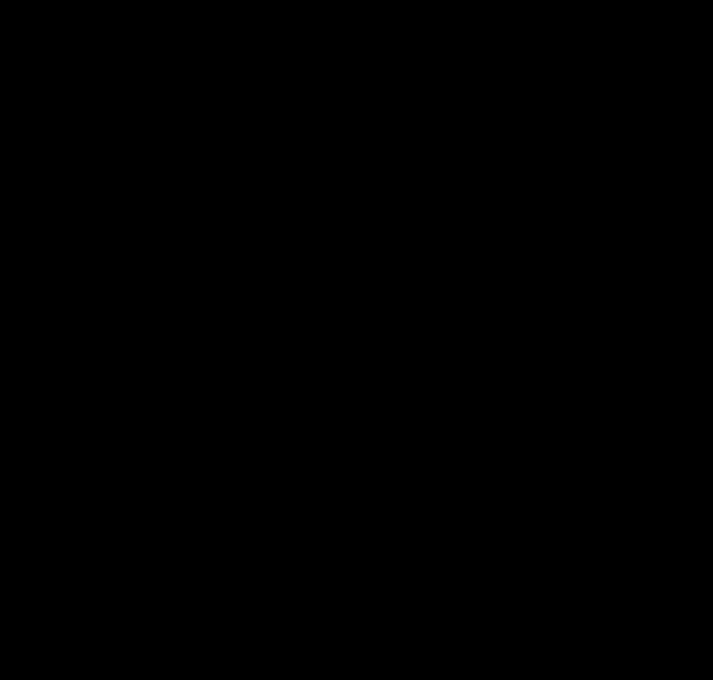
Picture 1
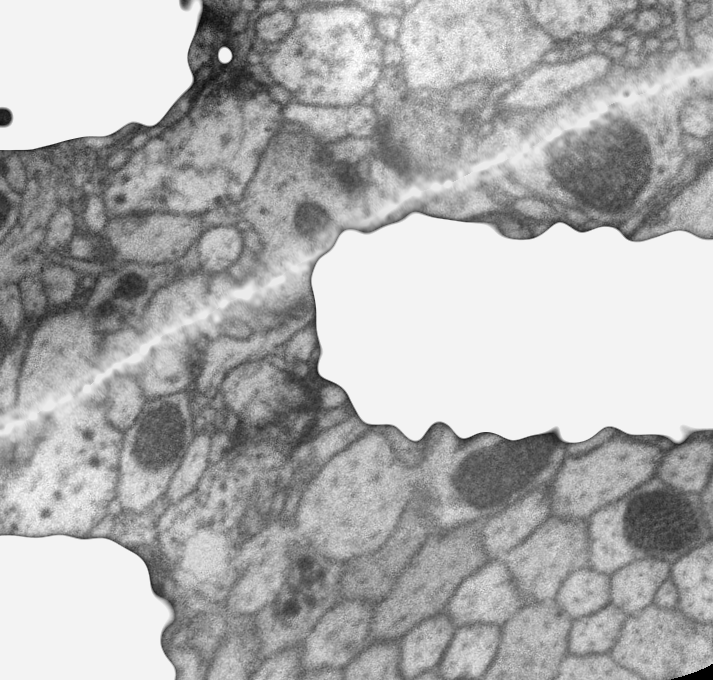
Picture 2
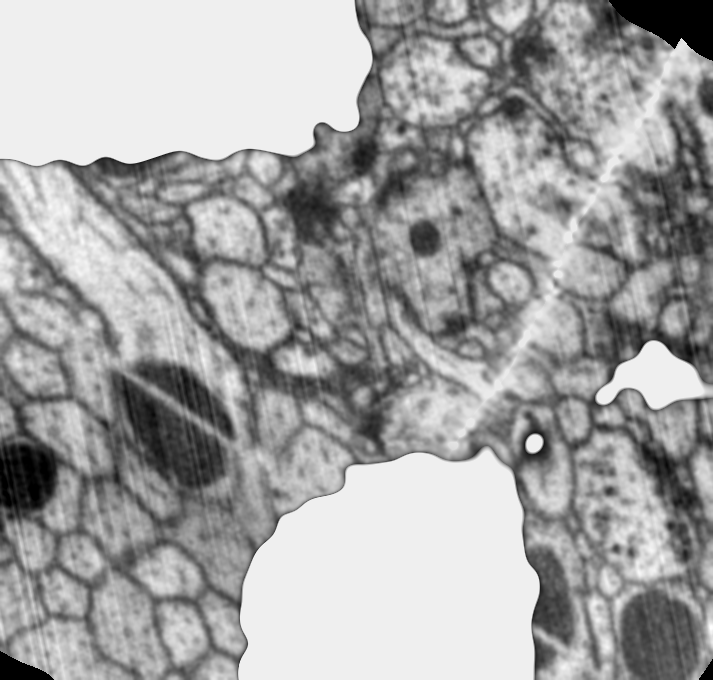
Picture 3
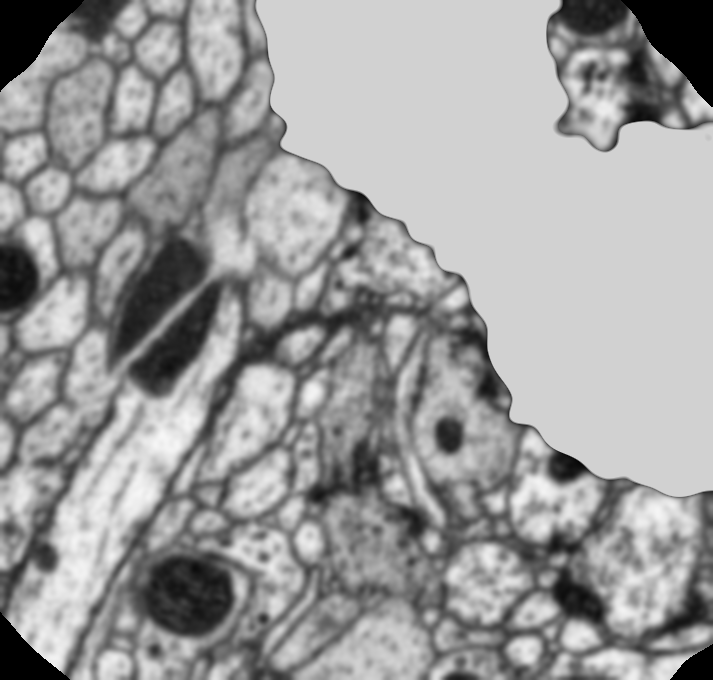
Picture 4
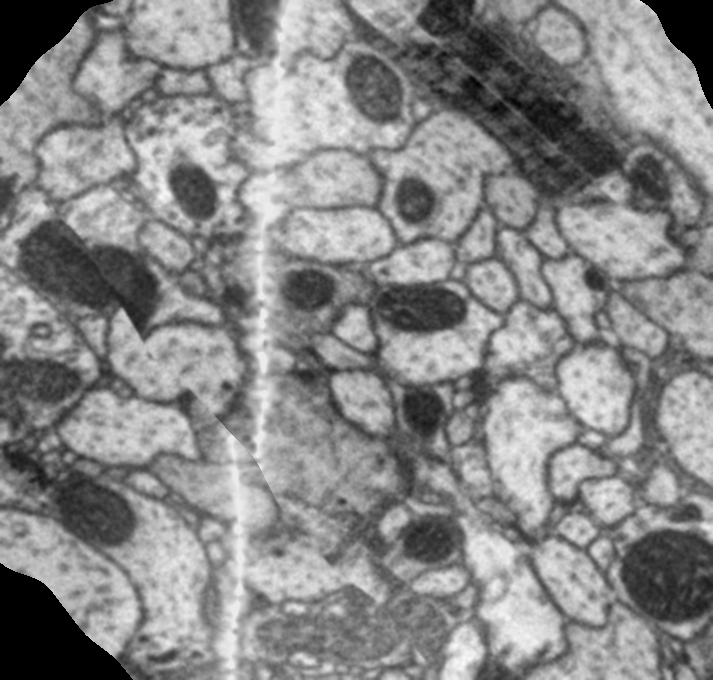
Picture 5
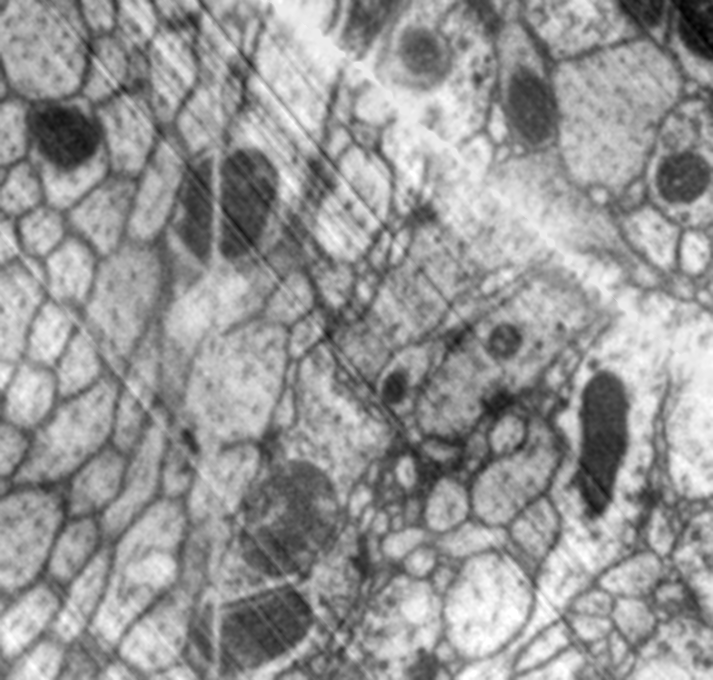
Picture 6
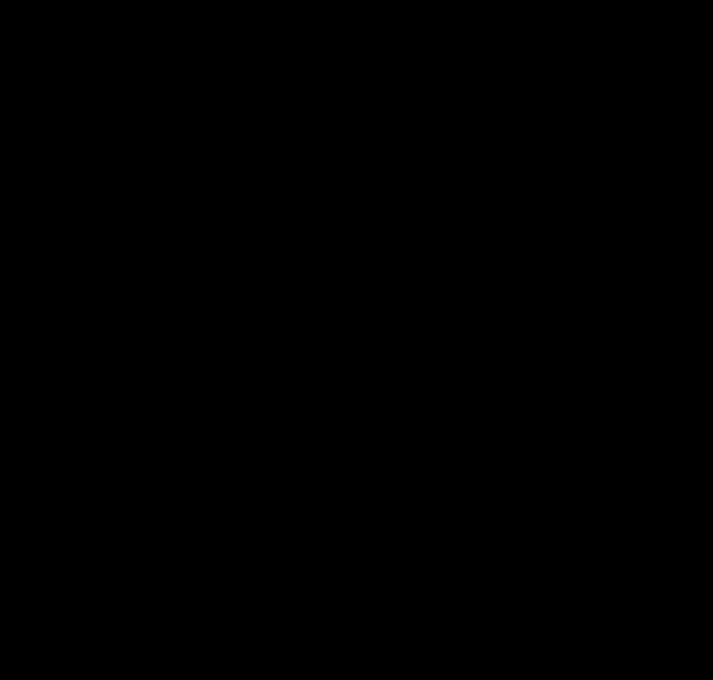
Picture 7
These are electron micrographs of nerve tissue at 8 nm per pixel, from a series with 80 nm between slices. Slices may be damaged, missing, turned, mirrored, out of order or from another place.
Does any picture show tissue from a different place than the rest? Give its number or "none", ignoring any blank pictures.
5

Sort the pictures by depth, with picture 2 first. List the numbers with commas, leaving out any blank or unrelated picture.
2, 3, 4, 6

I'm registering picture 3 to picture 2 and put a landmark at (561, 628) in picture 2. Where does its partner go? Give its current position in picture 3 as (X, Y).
(100, 597)

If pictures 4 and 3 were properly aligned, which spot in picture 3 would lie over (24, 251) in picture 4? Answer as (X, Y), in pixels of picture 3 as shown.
(43, 498)

